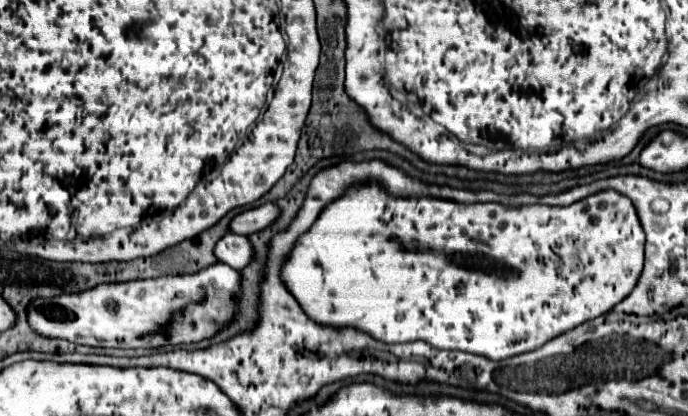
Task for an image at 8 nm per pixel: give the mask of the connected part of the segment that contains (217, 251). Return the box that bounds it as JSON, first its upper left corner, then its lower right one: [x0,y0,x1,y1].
[214,233,252,269]

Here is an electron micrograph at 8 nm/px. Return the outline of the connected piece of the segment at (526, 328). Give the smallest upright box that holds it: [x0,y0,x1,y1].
[280,181,646,361]

